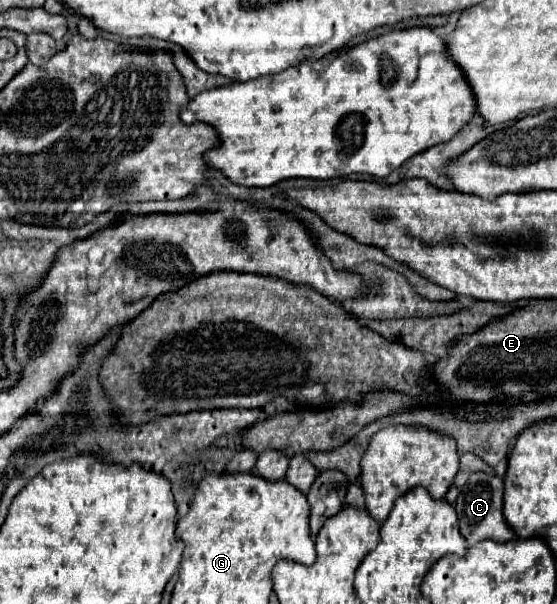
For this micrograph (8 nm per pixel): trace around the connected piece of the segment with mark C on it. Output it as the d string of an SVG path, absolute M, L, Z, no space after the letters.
M473 473L455 501L455 513L459 519L461 535L465 537L469 547L473 547L475 543L479 543L483 539L511 541L515 537L515 533L509 529L509 525L505 523L505 517L503 517L503 479L497 475Z

